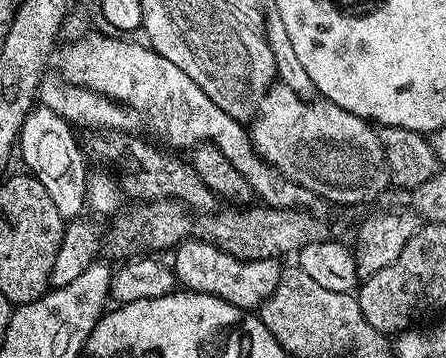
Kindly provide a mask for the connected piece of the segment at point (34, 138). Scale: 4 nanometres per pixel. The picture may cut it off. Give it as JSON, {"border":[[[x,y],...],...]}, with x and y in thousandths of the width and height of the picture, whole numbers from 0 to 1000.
{"border":[[[92,293],[78,296],[74,313],[49,341],[49,366],[40,374],[38,419],[49,422],[49,455],[65,486],[78,489],[108,528],[108,550],[135,584],[141,617],[164,617],[195,587],[193,494],[197,464],[184,436],[184,411],[166,380],[168,358],[150,344],[137,321],[117,316],[117,304]]]}

